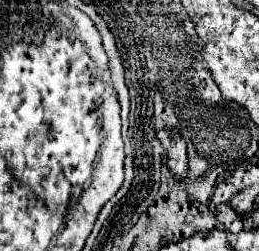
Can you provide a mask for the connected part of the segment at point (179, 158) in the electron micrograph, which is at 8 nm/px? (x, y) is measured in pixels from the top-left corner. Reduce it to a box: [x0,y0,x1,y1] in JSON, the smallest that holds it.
[158,130,188,182]

